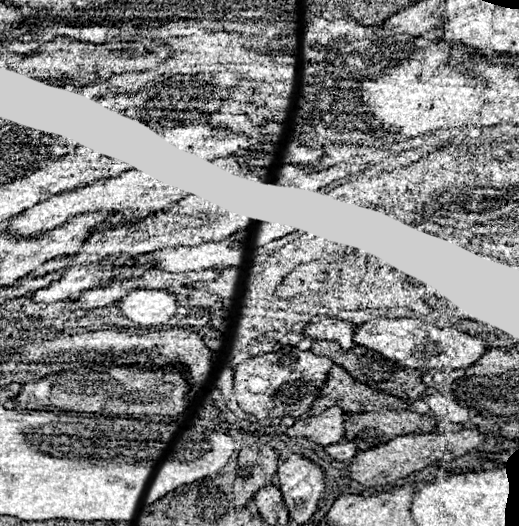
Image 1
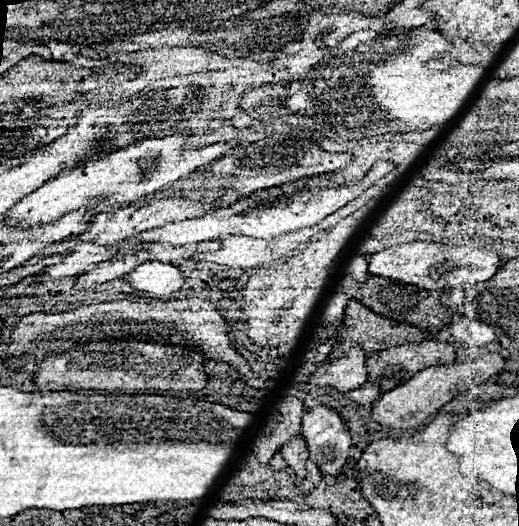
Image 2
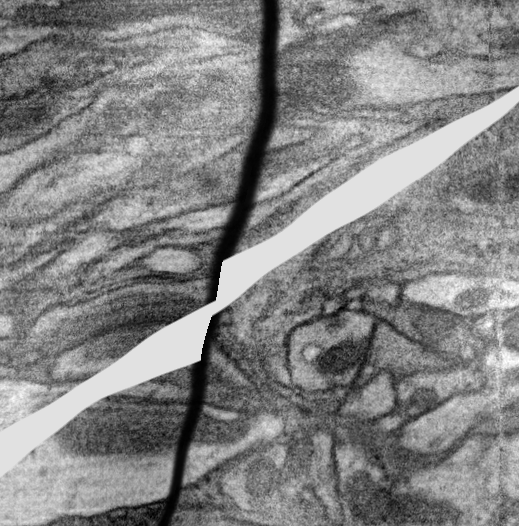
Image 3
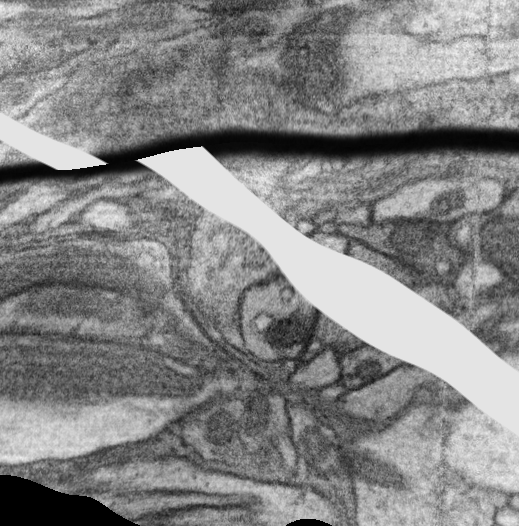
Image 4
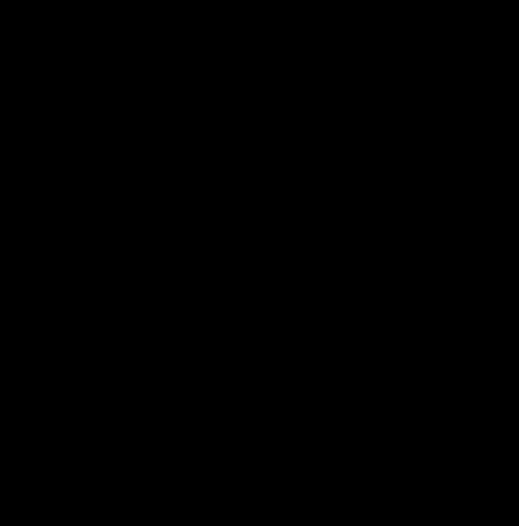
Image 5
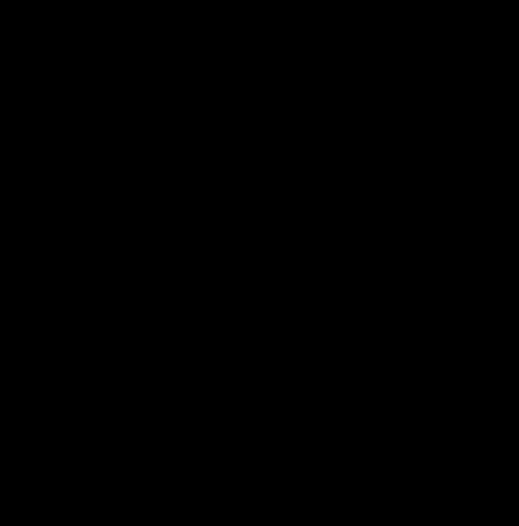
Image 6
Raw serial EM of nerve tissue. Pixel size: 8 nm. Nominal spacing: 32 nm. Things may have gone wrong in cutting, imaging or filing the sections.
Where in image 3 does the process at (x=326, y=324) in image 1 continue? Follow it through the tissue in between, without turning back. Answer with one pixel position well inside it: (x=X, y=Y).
(x=389, y=293)

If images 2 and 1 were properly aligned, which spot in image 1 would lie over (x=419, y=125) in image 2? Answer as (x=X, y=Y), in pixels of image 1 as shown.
(x=395, y=134)

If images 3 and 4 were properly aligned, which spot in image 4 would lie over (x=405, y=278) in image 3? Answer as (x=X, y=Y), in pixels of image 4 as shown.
(x=376, y=194)

